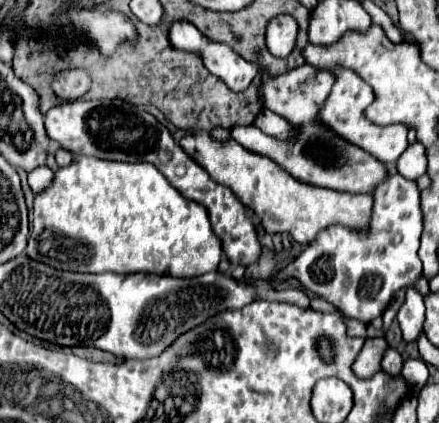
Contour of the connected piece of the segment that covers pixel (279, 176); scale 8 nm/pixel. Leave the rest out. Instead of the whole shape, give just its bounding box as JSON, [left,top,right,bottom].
[180,133,374,245]

